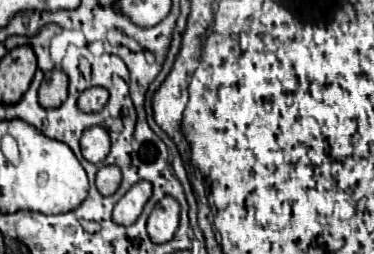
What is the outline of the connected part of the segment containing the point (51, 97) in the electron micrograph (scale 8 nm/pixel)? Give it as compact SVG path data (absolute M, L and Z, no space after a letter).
M54 68L44 74L44 80L38 90L38 102L42 108L58 108L68 96L68 76Z

